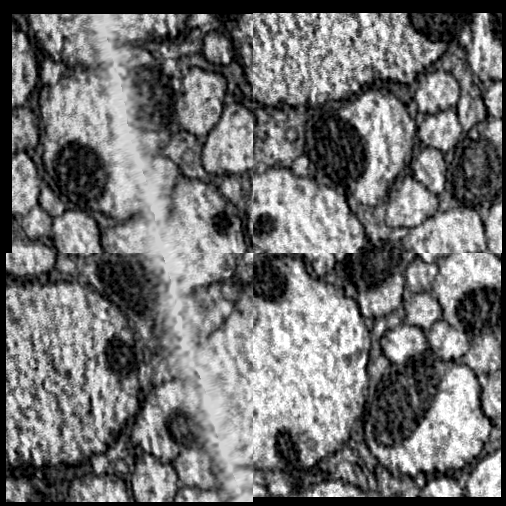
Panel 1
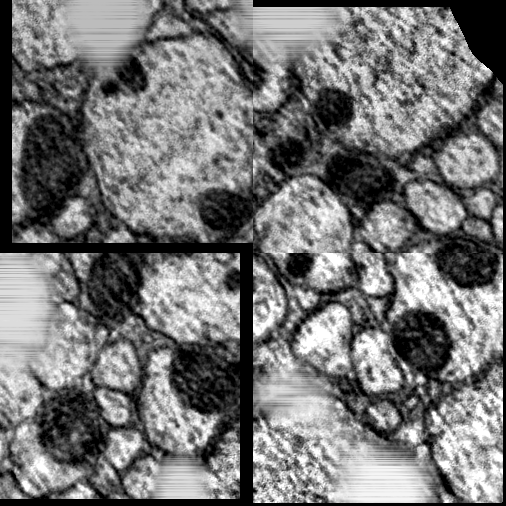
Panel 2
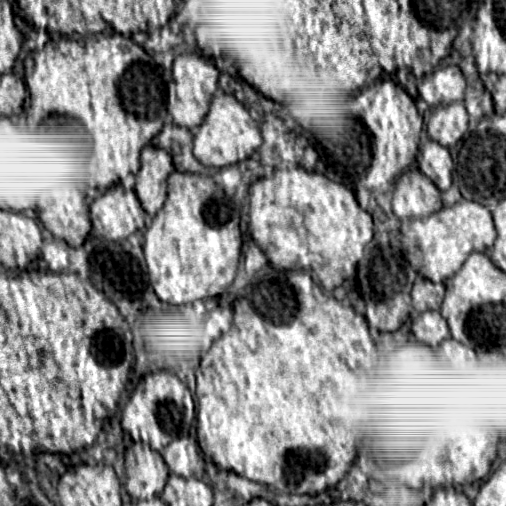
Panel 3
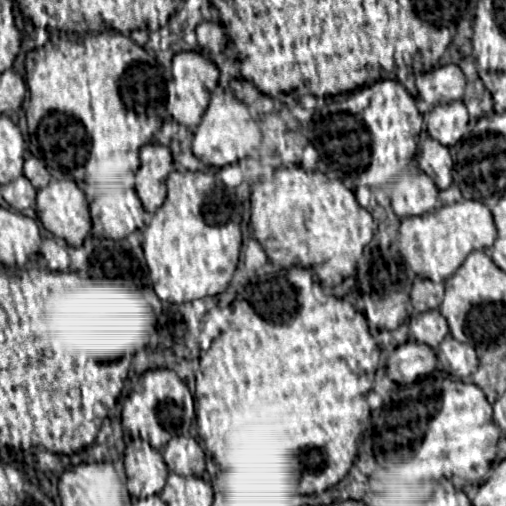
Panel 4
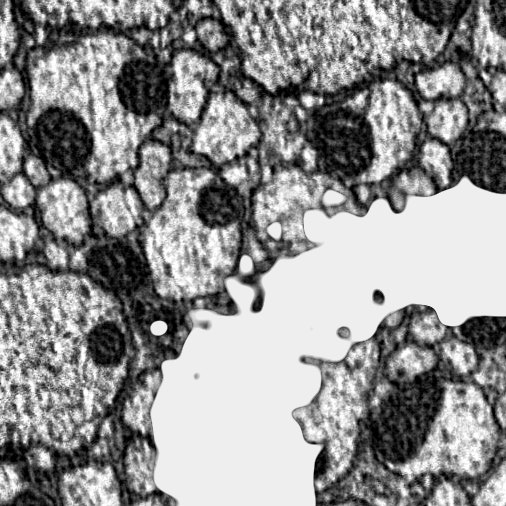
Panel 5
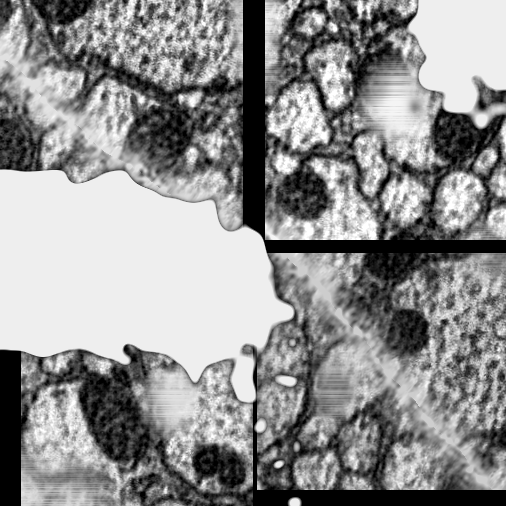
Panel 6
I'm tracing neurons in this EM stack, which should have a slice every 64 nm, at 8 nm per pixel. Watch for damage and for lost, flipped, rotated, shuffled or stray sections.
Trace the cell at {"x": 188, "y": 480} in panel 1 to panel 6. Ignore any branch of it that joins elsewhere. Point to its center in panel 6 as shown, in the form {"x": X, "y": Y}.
{"x": 319, "y": 429}

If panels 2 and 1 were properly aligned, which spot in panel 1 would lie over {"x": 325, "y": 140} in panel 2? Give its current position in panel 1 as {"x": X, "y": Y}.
{"x": 141, "y": 330}

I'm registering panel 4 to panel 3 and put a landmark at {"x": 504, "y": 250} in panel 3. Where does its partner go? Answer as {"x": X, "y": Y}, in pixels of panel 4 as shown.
{"x": 504, "y": 250}

